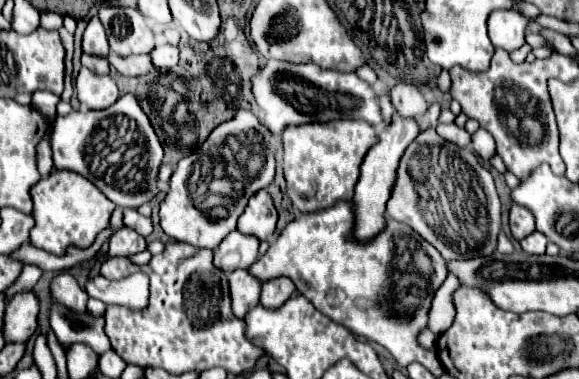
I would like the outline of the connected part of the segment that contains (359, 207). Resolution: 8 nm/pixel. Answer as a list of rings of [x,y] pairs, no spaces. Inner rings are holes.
[[[394,114],[392,124],[382,130],[378,144],[368,150],[368,154],[366,154],[366,158],[362,162],[360,180],[356,184],[356,192],[354,192],[354,198],[352,198],[352,206],[354,206],[352,238],[356,242],[368,242],[376,234],[384,232],[384,226],[386,226],[384,206],[386,206],[388,196],[390,196],[390,192],[394,188],[394,182],[396,182],[396,166],[400,164],[404,148],[408,148],[408,144],[416,136],[418,136],[418,124],[416,124],[416,120],[404,120],[404,118],[400,118],[400,116]]]

